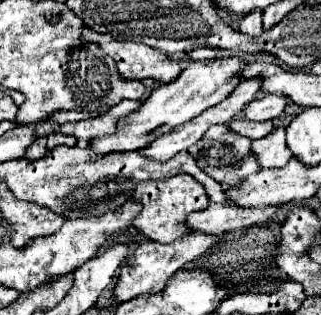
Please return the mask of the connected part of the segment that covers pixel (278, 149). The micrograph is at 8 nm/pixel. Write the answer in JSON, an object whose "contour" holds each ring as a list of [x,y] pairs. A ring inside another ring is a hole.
{"contour":[[[275,127],[265,139],[257,139],[251,145],[251,151],[257,155],[263,169],[283,167],[293,155],[285,147],[285,127]]]}

